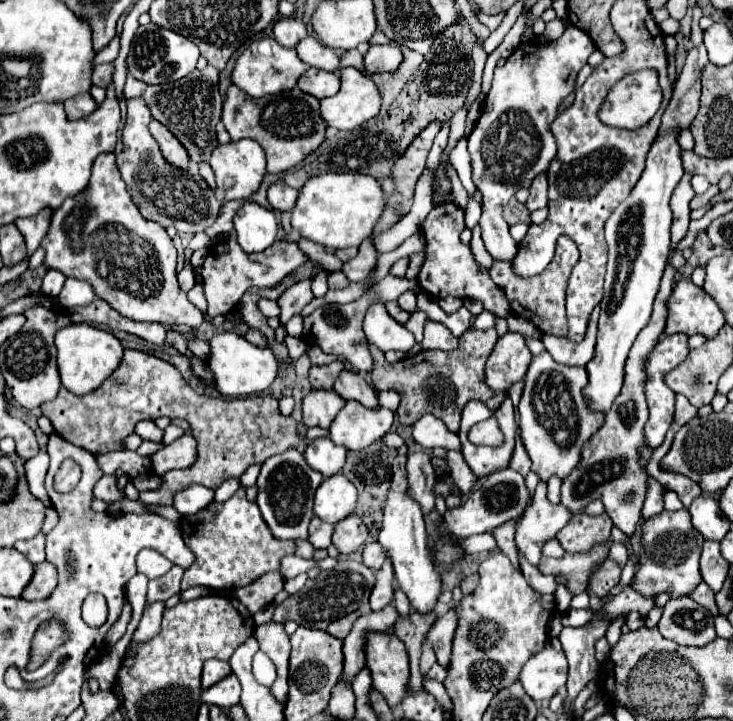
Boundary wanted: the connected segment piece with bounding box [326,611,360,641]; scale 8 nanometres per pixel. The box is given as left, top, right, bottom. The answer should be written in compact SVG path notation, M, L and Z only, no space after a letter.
M354 611L354 613L350 613L350 615L346 615L346 617L342 617L342 619L336 619L334 623L330 623L328 625L328 633L332 635L332 637L336 637L336 639L340 639L340 641L344 641L346 639L346 635L350 633L350 629L352 629L352 625L354 625L354 621L358 619L358 611Z

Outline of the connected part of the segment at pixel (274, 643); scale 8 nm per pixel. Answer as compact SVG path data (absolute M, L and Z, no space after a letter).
M266 623L260 625L256 629L256 639L260 643L260 649L272 659L272 663L278 669L278 677L274 681L274 685L270 687L274 697L278 697L278 701L286 701L286 693L288 693L288 659L290 659L290 639L282 629L282 623Z

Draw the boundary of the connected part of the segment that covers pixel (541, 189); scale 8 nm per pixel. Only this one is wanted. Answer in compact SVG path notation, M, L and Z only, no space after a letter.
M540 173L534 177L530 185L530 197L526 201L526 207L530 211L536 211L546 205L548 205L548 181L546 181L546 173Z

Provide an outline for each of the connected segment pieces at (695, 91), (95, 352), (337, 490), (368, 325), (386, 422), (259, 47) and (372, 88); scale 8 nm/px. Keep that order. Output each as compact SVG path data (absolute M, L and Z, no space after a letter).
M694 47L684 63L684 69L680 77L674 83L674 95L670 99L670 105L666 107L662 115L662 125L658 135L664 135L668 131L682 131L688 127L696 113L698 113L698 97L700 97L700 71L708 63L706 47Z
M88 323L66 325L56 333L56 349L58 349L58 373L62 385L78 395L86 395L94 391L122 361L122 345L120 341L102 329L96 329Z
M336 473L326 477L314 495L314 515L326 523L338 523L352 515L356 507L356 487L342 475Z
M374 303L368 307L364 317L364 333L366 339L382 351L410 351L416 345L414 335L390 317L384 303Z
M346 401L344 409L330 425L330 439L350 451L362 451L390 431L394 411L370 411L358 401Z
M262 37L252 41L246 51L236 59L234 69L232 69L232 83L236 87L240 87L242 91L246 91L250 97L264 97L268 93L280 93L280 91L288 91L296 85L298 77L308 69L306 63L302 63L296 55L294 49L282 47L278 45L272 37Z
M340 69L340 91L332 97L320 99L320 115L326 125L350 131L364 121L376 117L380 111L380 93L374 81L354 69Z

